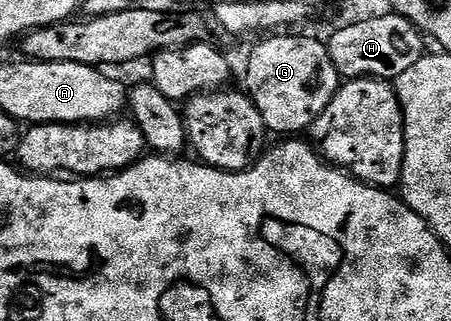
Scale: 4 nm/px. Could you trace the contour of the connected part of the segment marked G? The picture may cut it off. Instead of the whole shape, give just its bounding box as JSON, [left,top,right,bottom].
[246,34,340,134]

